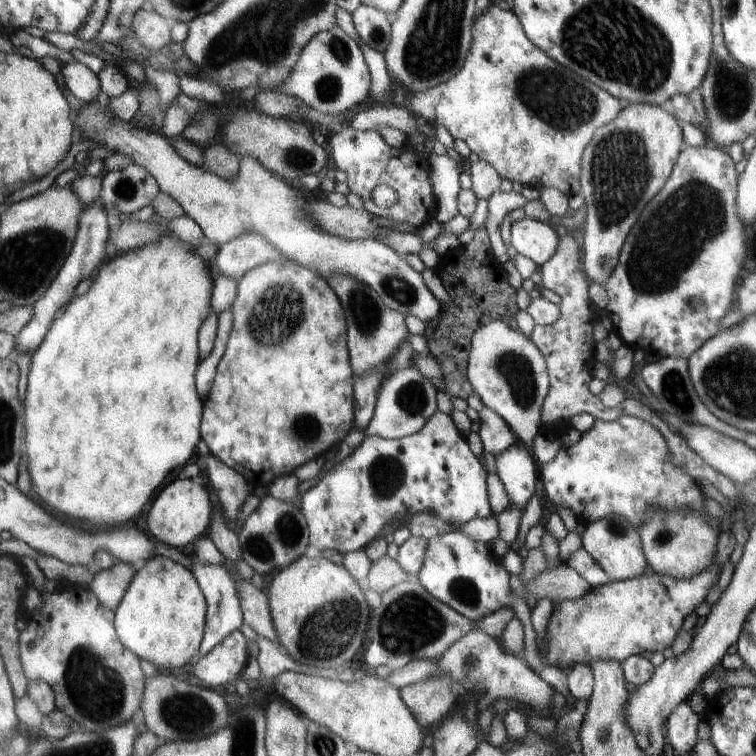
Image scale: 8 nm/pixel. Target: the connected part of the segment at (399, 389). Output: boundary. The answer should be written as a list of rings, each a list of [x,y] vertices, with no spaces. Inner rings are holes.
[[[416,368],[396,370],[392,376],[384,378],[382,382],[384,384],[378,390],[375,412],[369,427],[365,430],[366,435],[374,435],[382,439],[400,439],[416,434],[438,411],[438,390]]]

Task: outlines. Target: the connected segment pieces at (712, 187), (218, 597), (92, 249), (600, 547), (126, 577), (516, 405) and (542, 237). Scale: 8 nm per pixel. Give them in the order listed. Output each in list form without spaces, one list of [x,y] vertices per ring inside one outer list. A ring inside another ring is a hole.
[[[711,143],[702,148],[687,145],[681,151],[670,178],[646,204],[632,226],[618,265],[603,286],[609,300],[604,310],[613,331],[621,337],[624,345],[635,351],[656,352],[664,357],[687,360],[700,349],[702,342],[721,331],[720,320],[730,312],[732,305],[736,306],[736,288],[746,258],[745,225],[738,216],[736,202],[739,176],[732,158]]]
[[[192,558],[192,564],[191,573],[207,603],[206,625],[199,649],[199,656],[206,656],[224,638],[240,630],[243,625],[243,615],[235,590],[236,586],[234,586],[234,580],[232,580],[232,574],[224,568],[223,564],[206,564],[206,562],[200,562],[196,558]]]
[[[98,199],[91,205],[84,206],[84,210],[82,210],[82,214],[78,218],[78,232],[76,232],[76,240],[74,240],[70,256],[68,256],[63,268],[56,276],[53,284],[48,288],[48,291],[33,305],[34,318],[22,328],[22,332],[16,339],[15,350],[18,350],[20,354],[24,354],[24,352],[33,354],[36,351],[36,348],[38,348],[46,337],[48,330],[50,330],[54,318],[75,297],[74,292],[80,282],[90,278],[94,274],[94,270],[98,268],[100,262],[105,263],[109,259],[111,253],[110,248],[108,248],[109,226],[106,212],[98,202]]]
[[[610,514],[610,516],[583,526],[580,534],[584,550],[610,576],[611,581],[639,578],[646,572],[648,562],[644,557],[644,552],[642,552],[640,536],[634,530],[634,526],[630,526],[628,518],[622,518],[618,514]]]
[[[116,562],[108,570],[95,572],[94,578],[86,587],[98,598],[102,607],[116,611],[136,571],[137,568],[130,564]]]
[[[490,320],[472,336],[467,378],[484,407],[494,410],[524,448],[532,450],[532,440],[542,430],[541,411],[550,389],[550,378],[542,352],[520,330],[512,330],[500,320]]]
[[[524,218],[512,223],[512,246],[518,254],[524,255],[542,268],[554,257],[559,236],[548,224]]]

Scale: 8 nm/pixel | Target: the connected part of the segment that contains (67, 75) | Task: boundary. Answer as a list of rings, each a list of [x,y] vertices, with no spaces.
[[[78,61],[62,65],[61,74],[66,87],[84,103],[95,102],[100,94],[99,79],[84,64]]]

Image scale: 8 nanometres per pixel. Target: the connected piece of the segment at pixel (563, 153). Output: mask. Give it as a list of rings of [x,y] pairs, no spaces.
[[[491,5],[484,14],[480,14],[480,16],[475,18],[471,36],[472,44],[470,46],[468,56],[466,56],[464,65],[458,74],[456,74],[451,80],[438,84],[438,86],[434,86],[434,88],[426,90],[426,92],[416,92],[416,94],[412,92],[413,96],[408,107],[409,112],[411,114],[415,113],[416,115],[424,117],[424,120],[426,120],[427,123],[430,123],[430,125],[434,125],[435,128],[437,123],[444,125],[452,137],[454,137],[454,140],[459,139],[464,141],[471,152],[476,154],[476,156],[478,156],[478,158],[483,162],[490,164],[502,179],[510,180],[512,183],[520,182],[520,184],[525,184],[526,186],[530,186],[530,188],[534,188],[538,191],[547,187],[556,188],[557,190],[560,190],[560,192],[564,192],[568,197],[577,195],[582,188],[580,178],[582,176],[582,158],[584,158],[584,156],[582,156],[582,152],[584,152],[584,148],[586,148],[586,146],[588,146],[588,142],[592,140],[594,130],[596,130],[596,128],[600,128],[600,126],[604,126],[604,124],[608,124],[608,122],[614,122],[614,120],[620,115],[625,104],[614,98],[614,96],[608,94],[608,92],[602,90],[602,88],[594,86],[592,82],[588,82],[588,80],[580,78],[578,74],[570,72],[568,68],[560,66],[558,62],[549,58],[546,52],[542,52],[540,48],[537,48],[532,42],[530,42],[530,38],[526,36],[522,29],[520,20],[518,20],[512,10],[501,10],[497,5]]]

